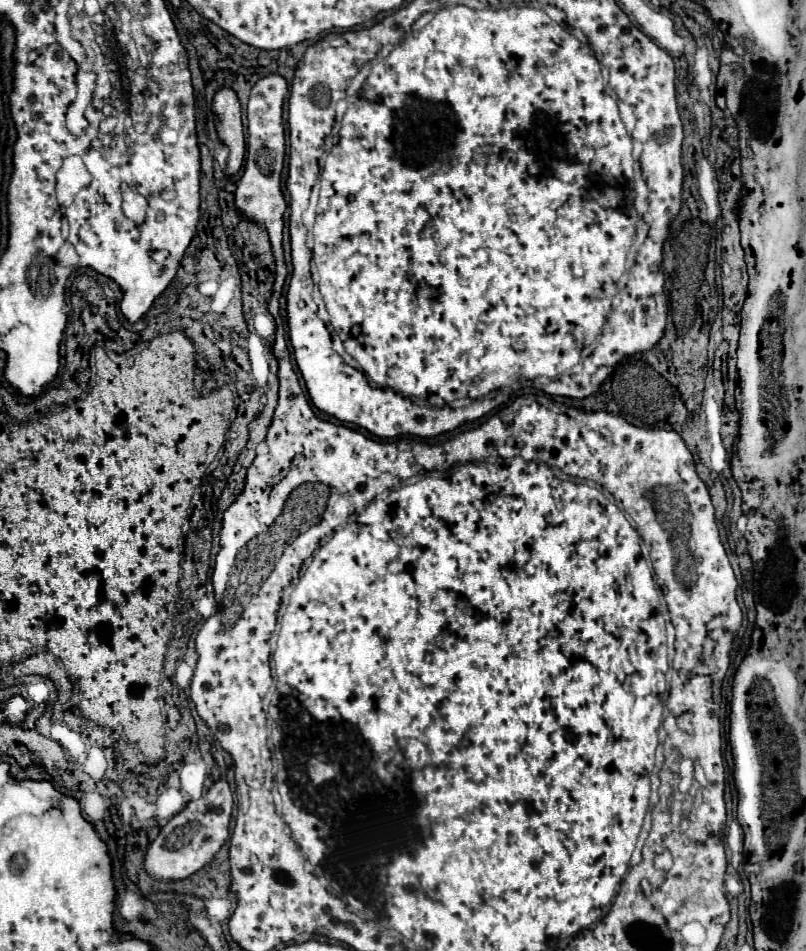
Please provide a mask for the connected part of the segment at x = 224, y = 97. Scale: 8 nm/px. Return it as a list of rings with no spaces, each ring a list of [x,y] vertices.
[[[223,88],[215,94],[213,100],[213,112],[217,114],[217,132],[221,140],[229,146],[231,154],[225,166],[225,174],[231,176],[235,174],[241,164],[243,164],[243,154],[245,154],[245,138],[243,138],[243,128],[241,128],[241,112],[239,112],[239,100],[233,90]]]

